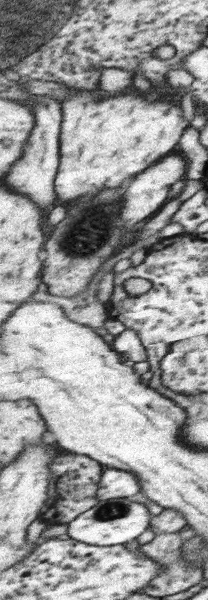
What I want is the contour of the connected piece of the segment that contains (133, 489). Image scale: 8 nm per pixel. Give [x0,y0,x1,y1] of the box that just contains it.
[97,468,142,502]

